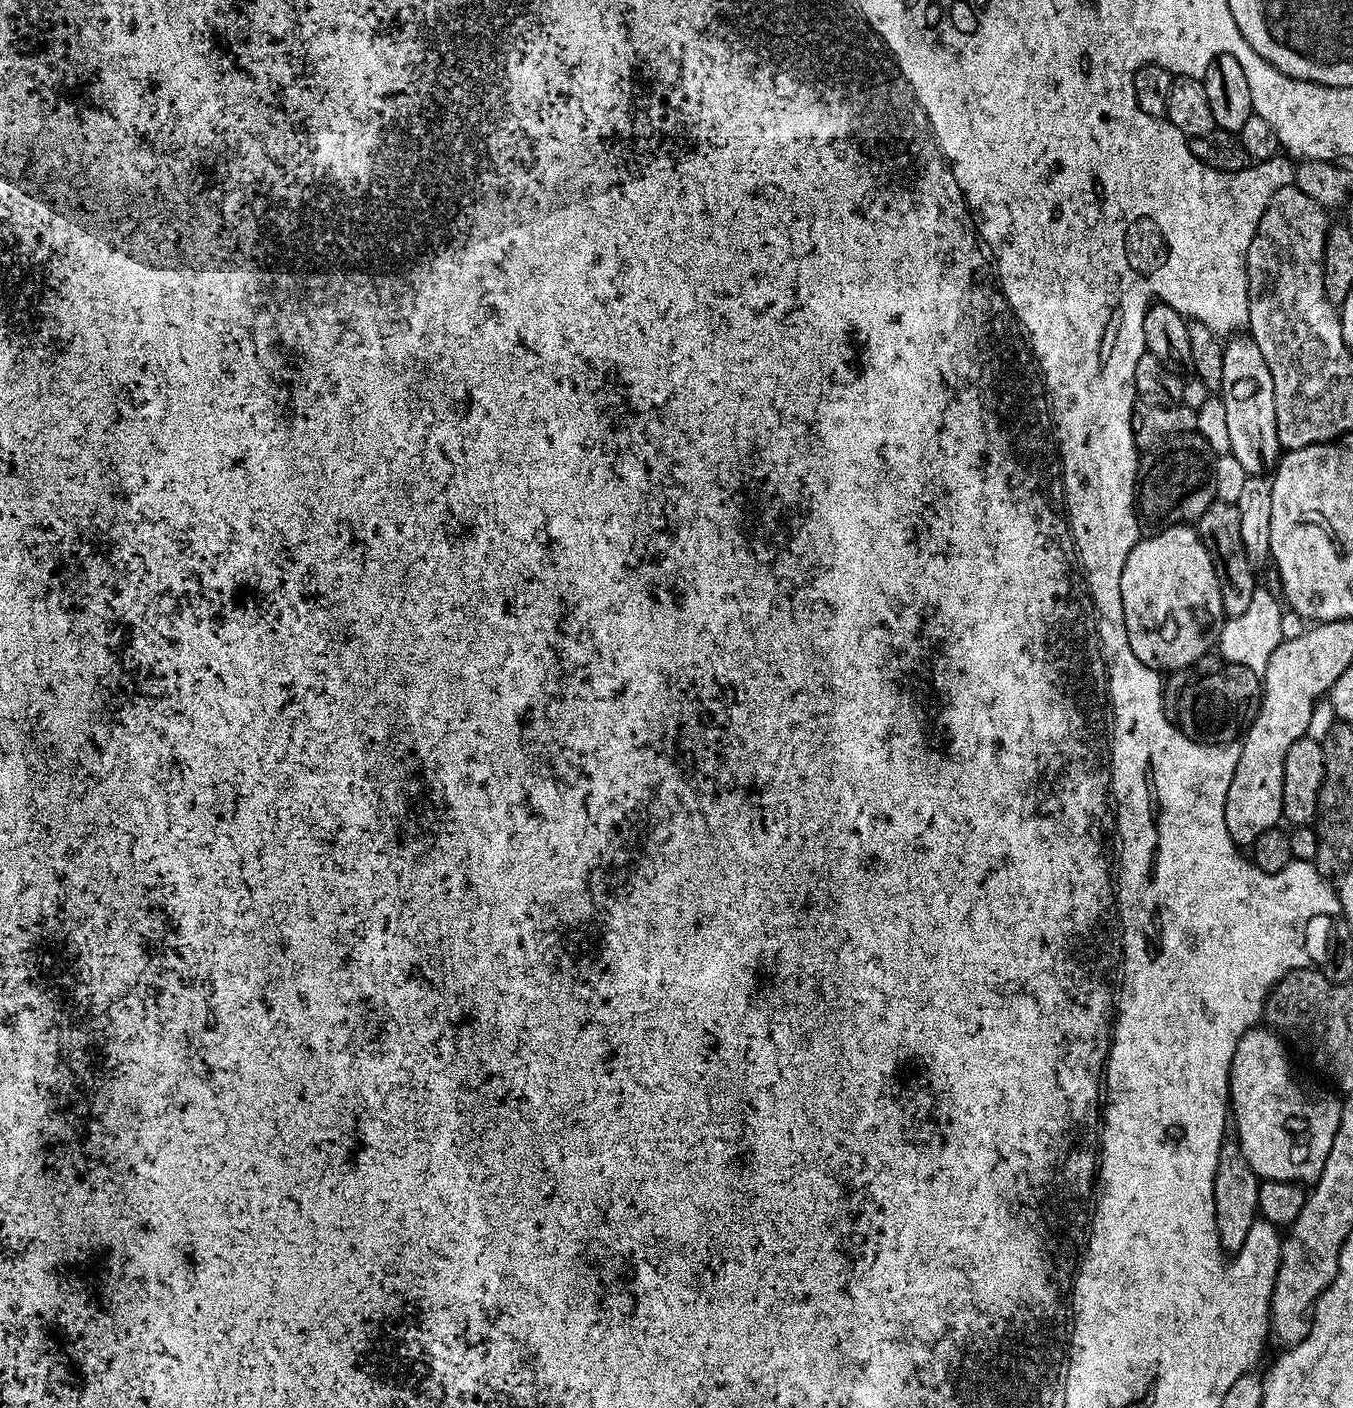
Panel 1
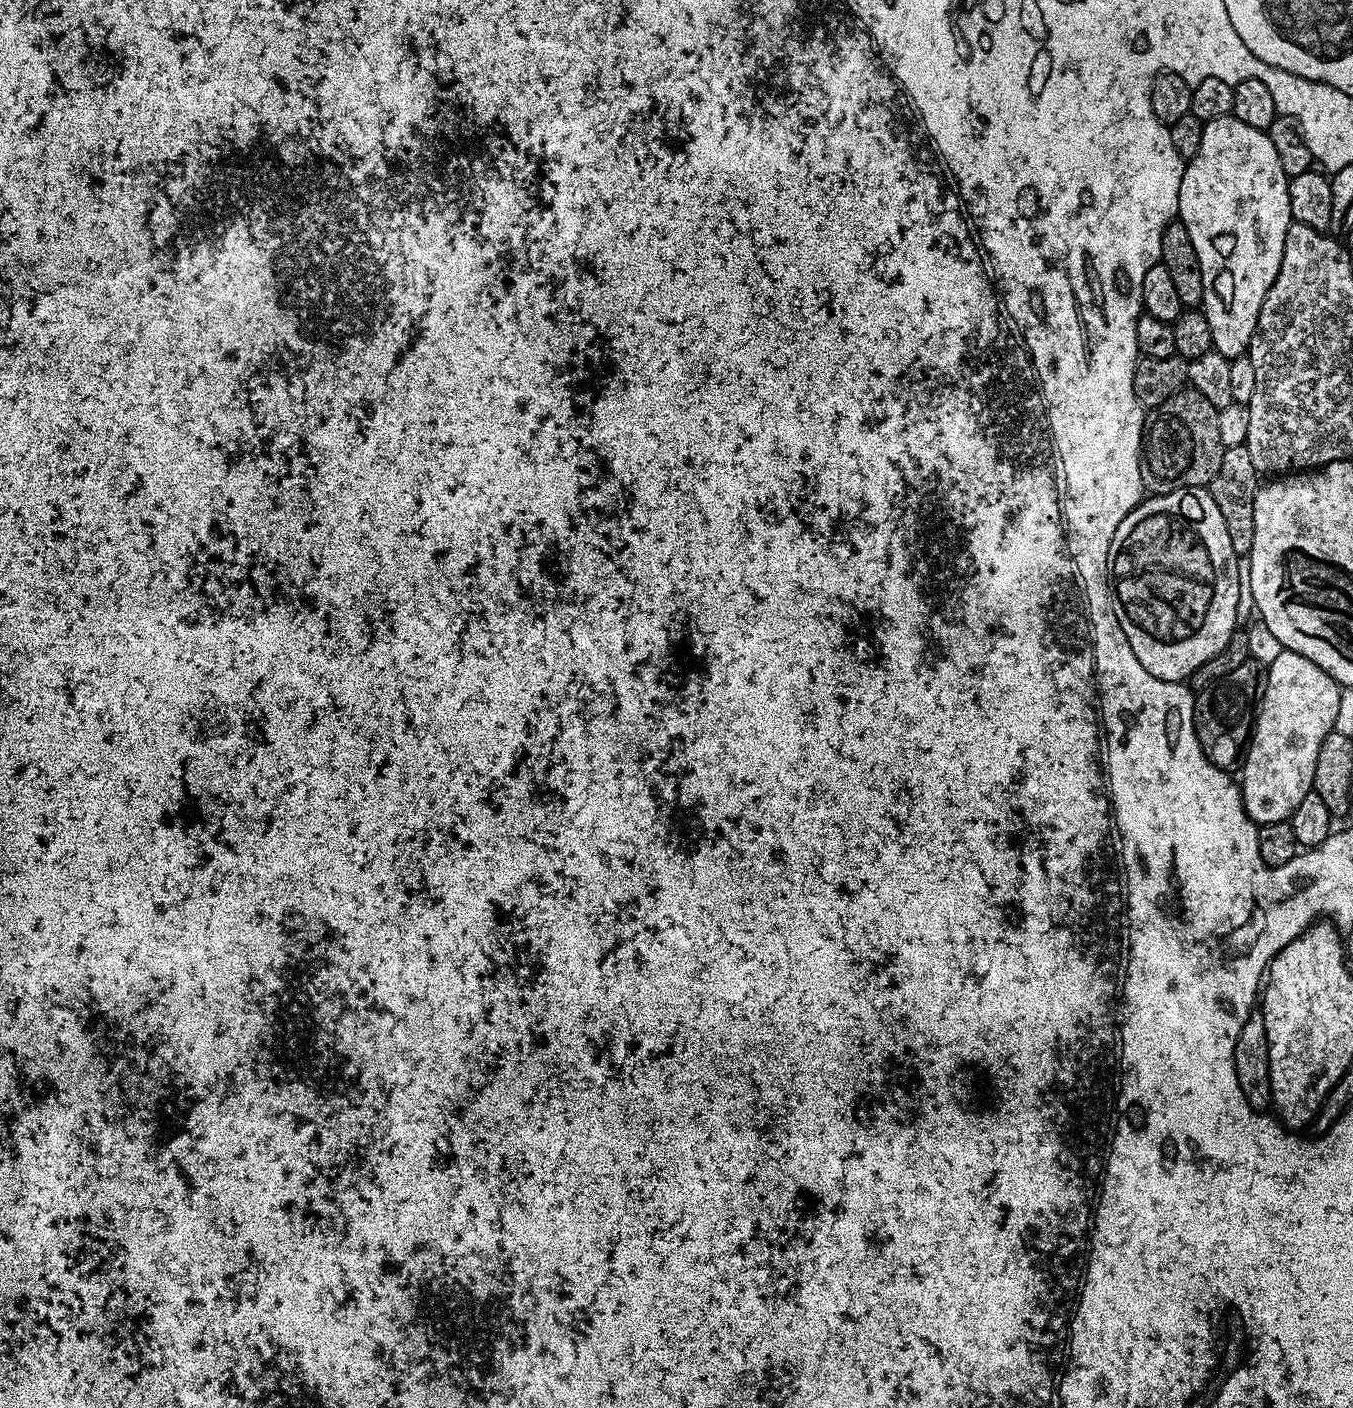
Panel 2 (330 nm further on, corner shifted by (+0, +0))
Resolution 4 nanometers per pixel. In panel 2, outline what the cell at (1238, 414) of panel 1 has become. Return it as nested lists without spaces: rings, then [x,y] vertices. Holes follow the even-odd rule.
[[[1233,115],[1207,121],[1198,154],[1185,163],[1178,220],[1186,226],[1190,242],[1194,242],[1194,250],[1198,250],[1204,287],[1202,311],[1210,322],[1212,347],[1223,356],[1235,358],[1247,353],[1248,344],[1256,332],[1262,302],[1270,286],[1274,286],[1274,278],[1278,278],[1282,250],[1286,246],[1286,230],[1294,223],[1288,193],[1289,179],[1286,170],[1282,170],[1278,150],[1274,150],[1274,142],[1270,142],[1267,131],[1246,126],[1246,122]]]

